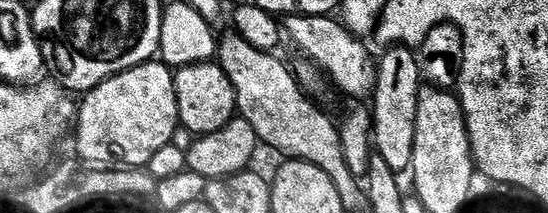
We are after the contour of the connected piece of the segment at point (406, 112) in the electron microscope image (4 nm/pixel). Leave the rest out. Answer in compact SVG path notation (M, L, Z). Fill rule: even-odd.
M395 45L380 58L377 63L375 80L375 127L373 123L373 143L388 167L388 172L412 170L415 153L415 130L417 129L417 105L419 104L419 63L415 60L412 48L407 45Z

